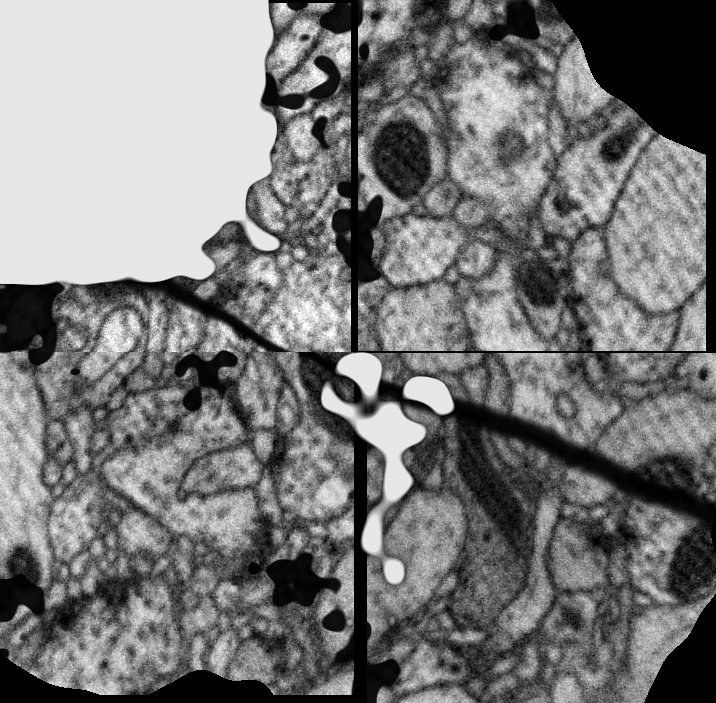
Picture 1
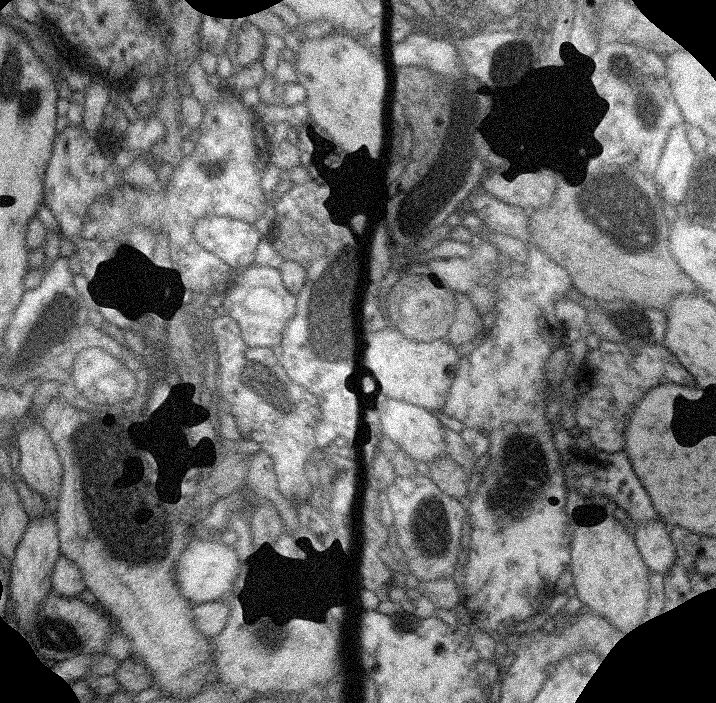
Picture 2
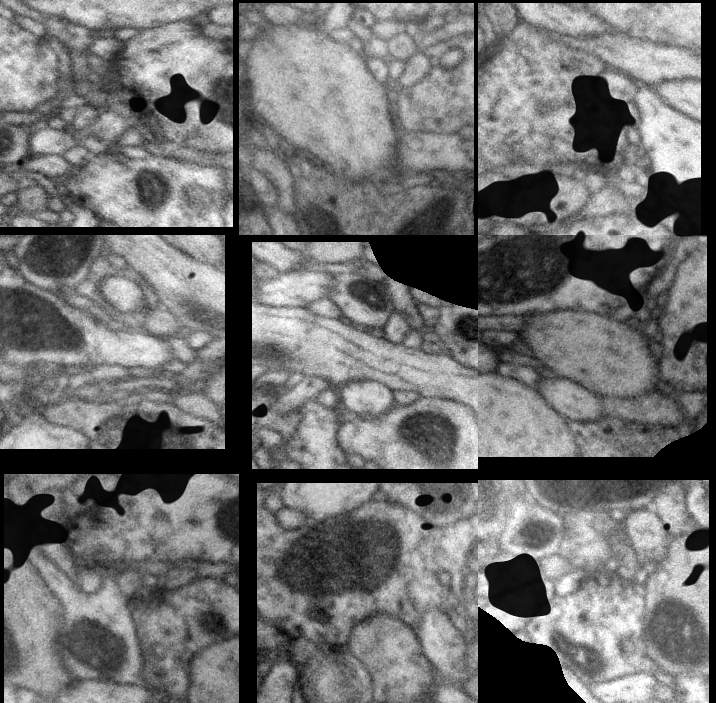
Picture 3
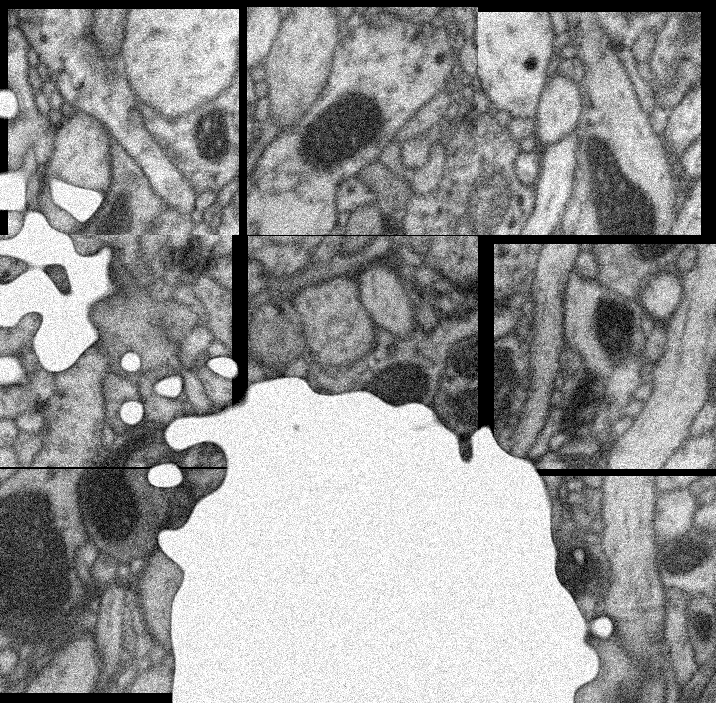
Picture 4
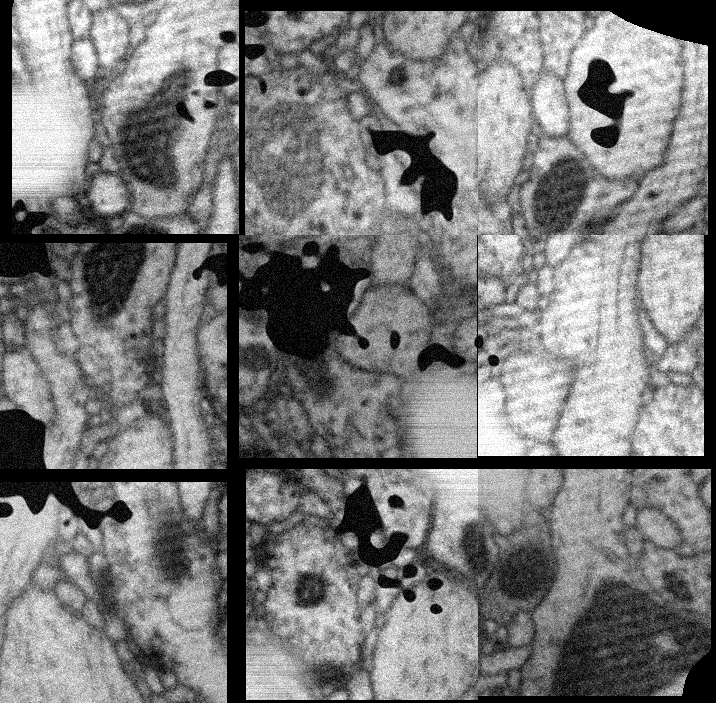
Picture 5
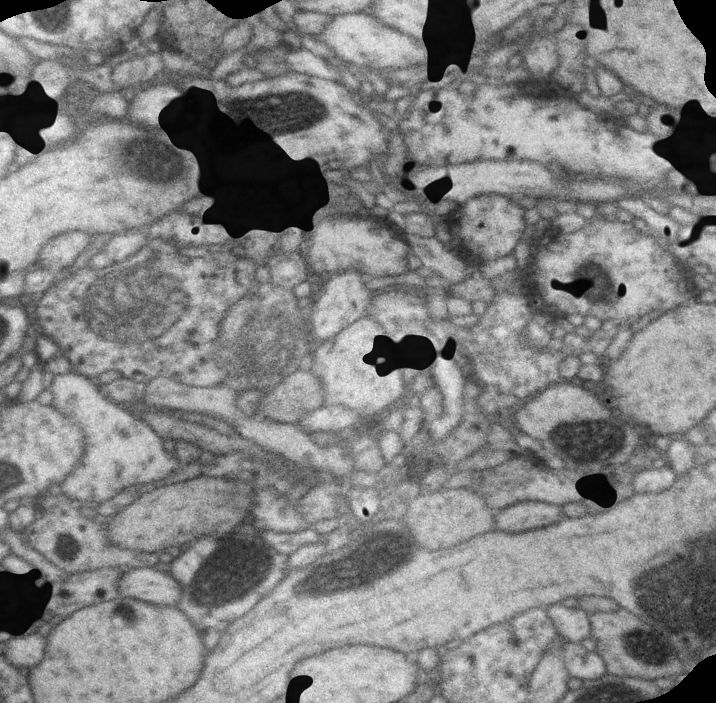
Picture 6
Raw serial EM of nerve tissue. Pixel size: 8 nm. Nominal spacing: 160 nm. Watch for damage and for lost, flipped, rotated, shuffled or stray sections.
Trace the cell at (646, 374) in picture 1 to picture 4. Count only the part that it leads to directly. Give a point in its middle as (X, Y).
(208, 146)

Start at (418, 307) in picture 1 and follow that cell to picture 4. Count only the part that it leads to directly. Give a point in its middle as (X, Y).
(338, 330)

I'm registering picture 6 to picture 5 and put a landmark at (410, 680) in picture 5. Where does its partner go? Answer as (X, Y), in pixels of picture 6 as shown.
(692, 356)

